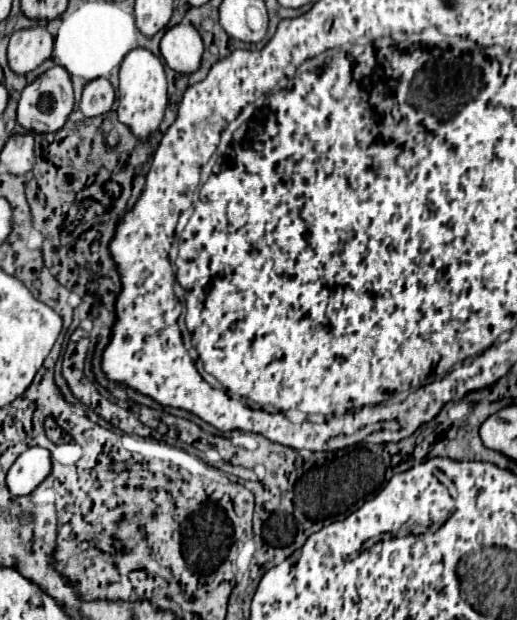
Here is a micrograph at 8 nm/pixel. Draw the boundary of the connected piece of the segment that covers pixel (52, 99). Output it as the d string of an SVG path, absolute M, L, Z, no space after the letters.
M55 65L49 71L45 71L43 75L39 75L39 79L35 83L31 83L29 87L23 89L19 107L17 107L17 123L23 129L27 129L29 133L53 133L65 125L67 117L73 111L73 105L75 105L75 97L73 97L71 77L63 67Z

